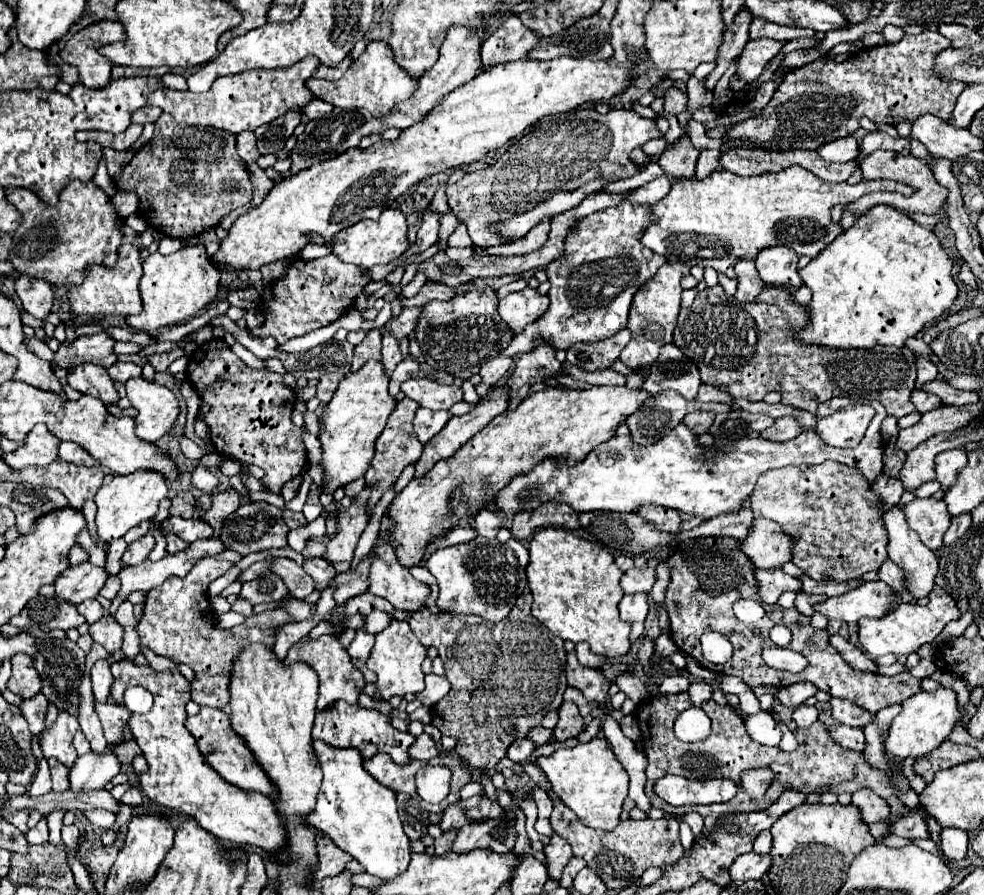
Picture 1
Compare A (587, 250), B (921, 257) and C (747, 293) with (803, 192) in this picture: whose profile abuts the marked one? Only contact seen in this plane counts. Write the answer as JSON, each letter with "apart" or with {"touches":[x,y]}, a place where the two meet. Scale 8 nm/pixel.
{"A":{"touches":[645,244]},"B":{"touches":[827,245]},"C":{"touches":[738,261]}}

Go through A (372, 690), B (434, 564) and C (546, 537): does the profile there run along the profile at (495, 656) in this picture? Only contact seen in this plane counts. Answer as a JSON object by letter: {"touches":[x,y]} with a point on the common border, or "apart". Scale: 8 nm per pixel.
{"A":{"touches":[415,636]},"B":{"touches":[482,617]},"C":{"touches":[540,621]}}

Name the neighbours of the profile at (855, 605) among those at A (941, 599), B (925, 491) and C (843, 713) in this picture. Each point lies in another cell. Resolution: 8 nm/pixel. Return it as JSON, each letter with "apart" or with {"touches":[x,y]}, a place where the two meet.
{"A":{"touches":[882,615]},"B":"apart","C":"apart"}

